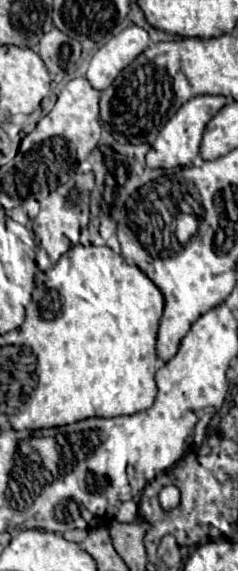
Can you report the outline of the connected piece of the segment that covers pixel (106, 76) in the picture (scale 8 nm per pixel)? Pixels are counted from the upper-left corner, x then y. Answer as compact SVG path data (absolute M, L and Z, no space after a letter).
M128 27L116 37L112 37L106 45L98 49L98 53L92 57L86 79L90 85L98 91L104 91L110 87L110 83L116 79L116 75L128 67L150 43L148 33L142 27Z

